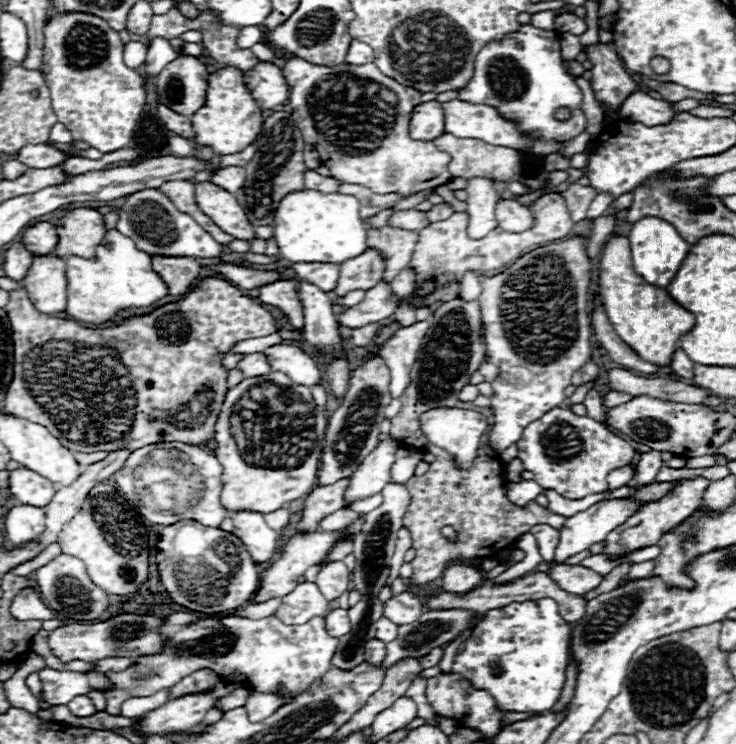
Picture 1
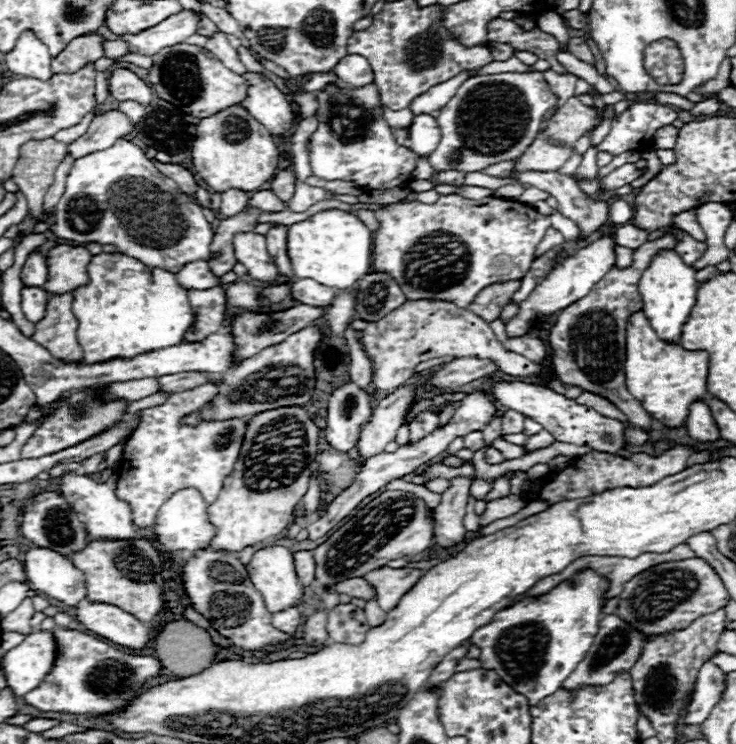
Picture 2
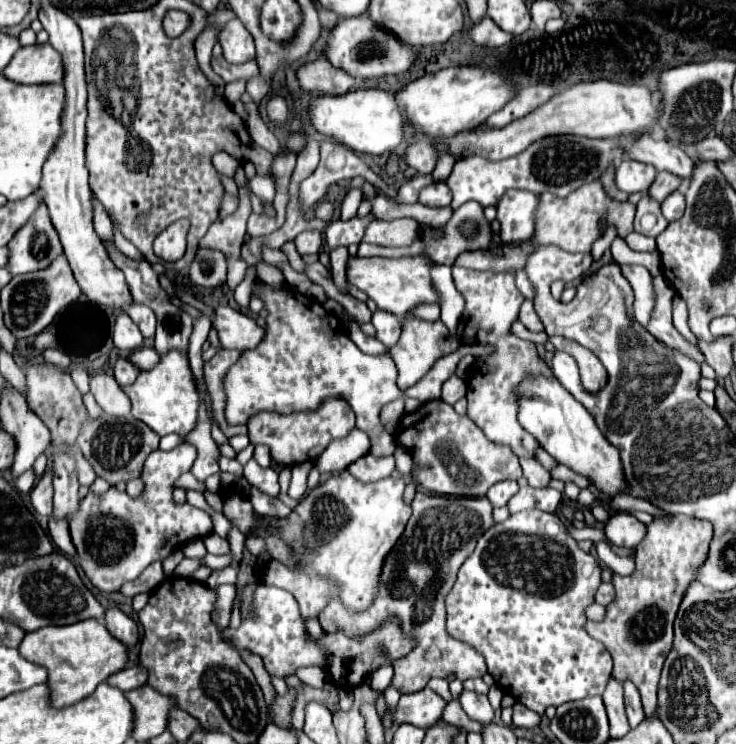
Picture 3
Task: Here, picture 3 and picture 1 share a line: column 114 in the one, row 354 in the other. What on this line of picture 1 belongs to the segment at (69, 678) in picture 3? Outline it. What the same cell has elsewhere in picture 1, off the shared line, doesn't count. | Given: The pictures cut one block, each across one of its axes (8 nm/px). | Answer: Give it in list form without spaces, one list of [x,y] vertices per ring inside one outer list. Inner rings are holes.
[[[612,236],[604,246],[598,264],[598,292],[616,334],[622,336],[642,360],[654,362],[658,366],[670,366],[672,354],[678,348],[678,338],[694,326],[694,314],[686,312],[678,302],[674,302],[666,288],[648,284],[636,274],[626,236]]]

